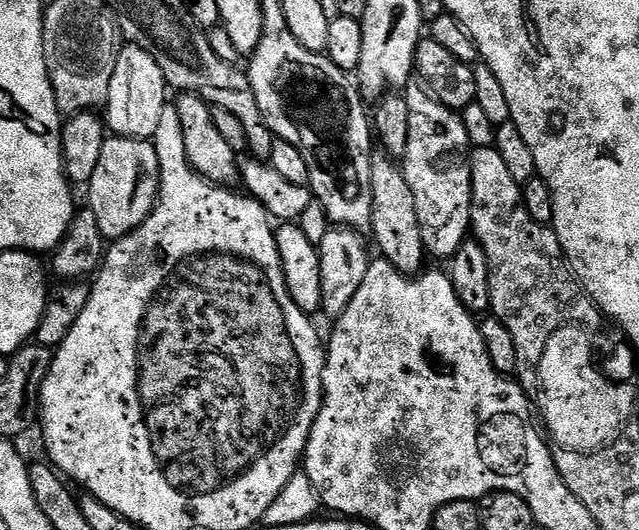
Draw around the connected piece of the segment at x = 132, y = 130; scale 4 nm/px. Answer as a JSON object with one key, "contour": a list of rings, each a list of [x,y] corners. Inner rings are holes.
{"contour":[[[127,44],[118,55],[112,87],[104,106],[104,120],[111,134],[119,137],[153,138],[160,115],[168,107],[168,86],[156,59],[138,45]]]}

